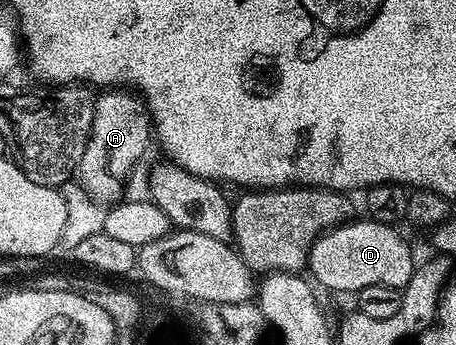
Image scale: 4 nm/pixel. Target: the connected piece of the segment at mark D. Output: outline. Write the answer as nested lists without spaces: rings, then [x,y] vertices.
[[[370,218],[359,219],[340,224],[315,239],[309,257],[309,272],[315,275],[314,283],[320,289],[323,287],[331,292],[350,294],[365,290],[365,286],[406,288],[417,267],[417,260],[411,257],[411,248],[406,238],[399,233],[400,229]]]

